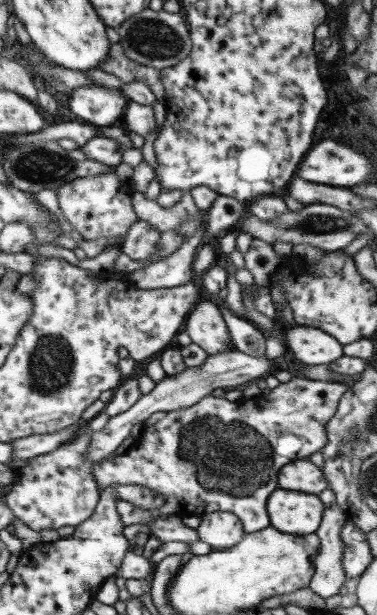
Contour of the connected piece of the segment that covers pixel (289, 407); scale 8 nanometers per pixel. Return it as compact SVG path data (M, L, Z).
M295 376L290 382L281 383L270 394L259 394L253 398L241 398L229 402L226 398L205 396L197 405L169 412L154 412L143 423L143 431L135 438L129 450L109 461L93 466L93 477L97 479L99 491L113 485L137 484L161 493L165 503L161 508L143 510L129 501L115 502L123 526L149 524L155 517L165 515L202 516L215 511L236 514L243 522L244 532L257 532L269 526L265 502L277 488L277 474L291 460L309 459L307 456L321 451L327 445L325 424L333 418L340 399L352 388L351 383L331 383L303 380Z

